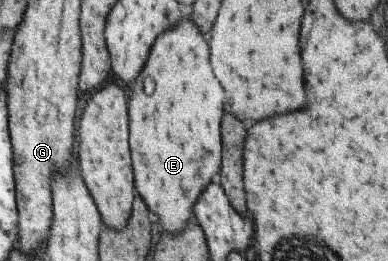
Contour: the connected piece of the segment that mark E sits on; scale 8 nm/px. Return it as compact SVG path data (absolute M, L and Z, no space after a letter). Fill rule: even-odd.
M180 22L176 28L171 27L160 34L156 38L152 50L150 50L150 56L148 56L148 60L144 64L144 70L138 74L136 82L132 84L130 96L128 96L128 142L130 142L130 158L132 158L132 172L134 172L134 188L136 188L138 196L147 206L147 209L158 216L160 226L164 228L163 233L179 235L183 232L187 222L192 220L193 206L198 194L202 193L202 190L206 188L206 184L210 182L210 178L220 168L220 132L218 132L218 128L220 128L220 118L222 118L222 112L224 112L222 104L224 104L224 94L222 94L222 88L218 86L214 74L212 74L212 68L210 68L210 62L208 62L208 46L206 46L204 38L198 34L198 30L190 22ZM146 80L152 82L152 86L154 86L154 90L150 94L144 92L144 82Z

